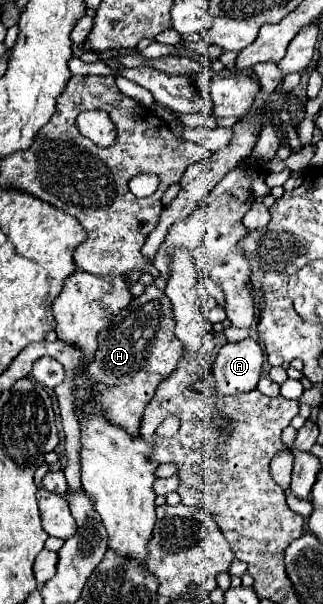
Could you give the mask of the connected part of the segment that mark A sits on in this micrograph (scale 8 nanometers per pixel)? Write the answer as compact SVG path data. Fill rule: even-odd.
M244 339L240 343L226 343L214 363L214 391L220 395L238 395L256 389L262 363L264 349L258 341Z

